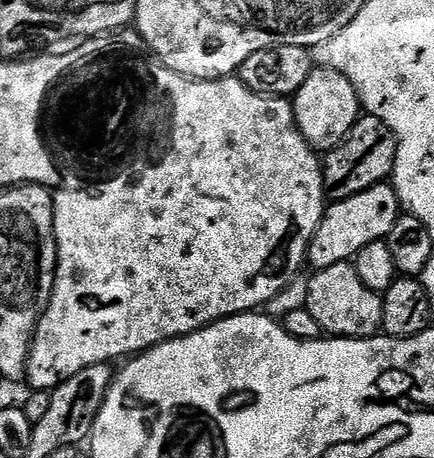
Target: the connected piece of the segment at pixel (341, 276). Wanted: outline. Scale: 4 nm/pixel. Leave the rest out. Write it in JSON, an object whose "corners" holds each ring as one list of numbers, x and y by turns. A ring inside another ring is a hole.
{"corners":[[338,262,338,266,326,266,313,271,311,274,313,276,310,276,308,280,307,310,317,320,321,333,332,338,343,338,345,340,370,340,381,331,383,295,370,290,370,286,366,286,366,282,362,282,362,278,358,276,355,263]]}

